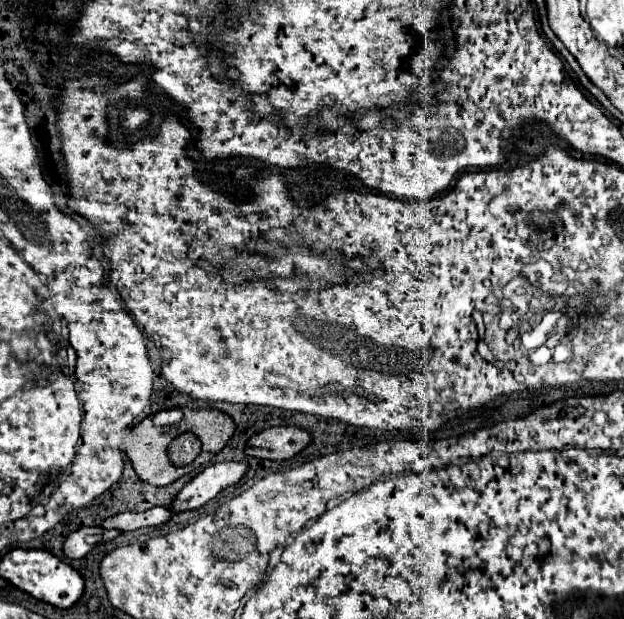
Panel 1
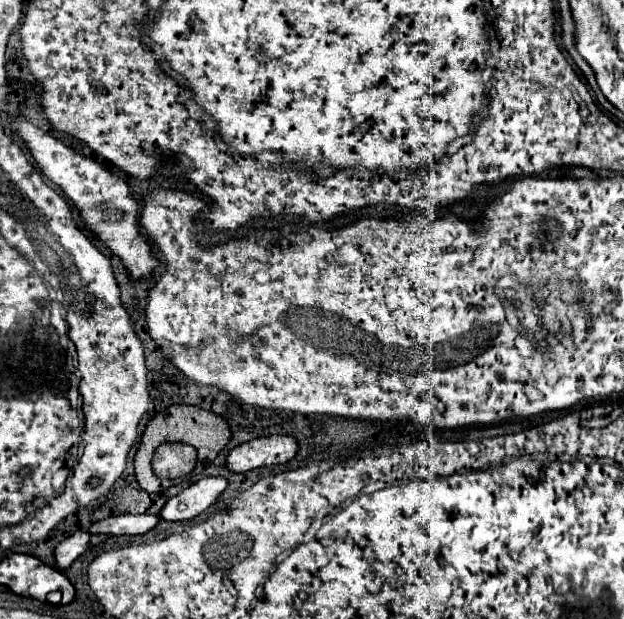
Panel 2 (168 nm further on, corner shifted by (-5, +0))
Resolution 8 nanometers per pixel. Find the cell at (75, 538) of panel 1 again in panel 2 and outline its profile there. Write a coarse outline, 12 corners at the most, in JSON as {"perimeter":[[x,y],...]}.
{"perimeter":[[78,531],[56,547],[58,569],[70,567],[90,545]]}

